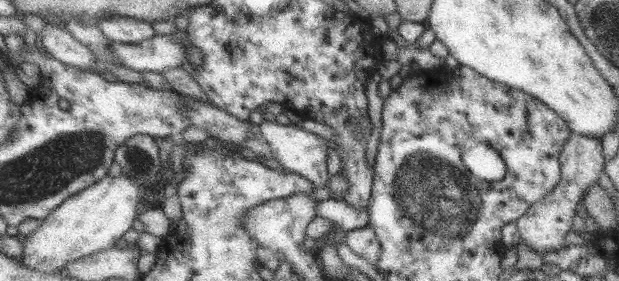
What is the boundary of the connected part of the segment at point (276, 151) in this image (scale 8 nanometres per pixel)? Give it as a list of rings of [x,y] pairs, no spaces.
[[[263,121],[259,126],[259,132],[267,141],[272,150],[274,159],[283,164],[285,170],[295,172],[304,178],[311,180],[316,189],[325,188],[329,185],[329,170],[327,170],[327,154],[330,153],[330,146],[325,143],[323,138],[307,132],[297,126],[283,125],[279,122]]]

